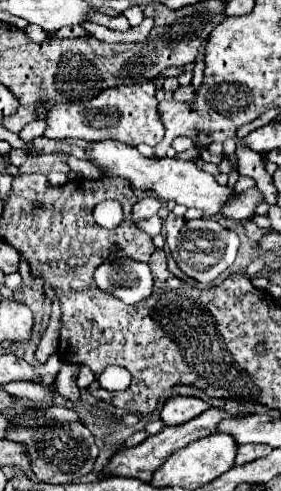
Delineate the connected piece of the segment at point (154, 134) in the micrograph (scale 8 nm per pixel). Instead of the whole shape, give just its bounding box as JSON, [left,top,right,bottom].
[45,84,163,146]

